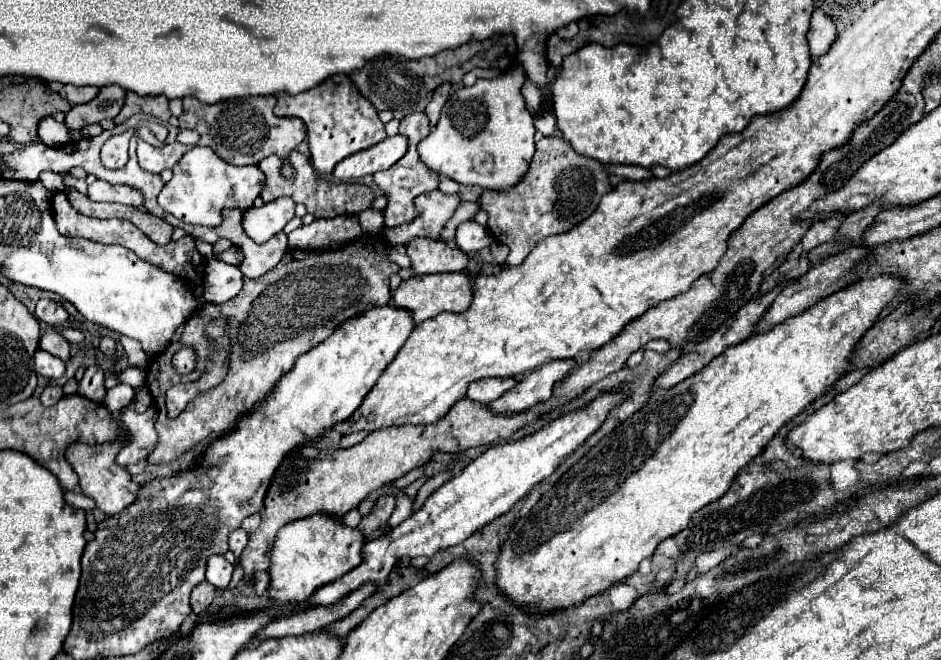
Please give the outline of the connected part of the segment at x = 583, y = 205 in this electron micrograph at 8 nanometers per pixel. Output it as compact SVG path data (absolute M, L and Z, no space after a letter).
M541 137L533 155L529 173L513 187L501 193L483 191L481 209L489 213L489 231L509 247L507 265L515 267L525 261L531 249L545 237L565 233L587 219L599 205L601 197L611 191L605 165L579 155L561 137Z

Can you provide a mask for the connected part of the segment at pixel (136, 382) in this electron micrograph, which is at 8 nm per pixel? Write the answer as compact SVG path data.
M127 368L119 375L119 384L127 383L133 388L139 388L146 383L146 372L139 368Z

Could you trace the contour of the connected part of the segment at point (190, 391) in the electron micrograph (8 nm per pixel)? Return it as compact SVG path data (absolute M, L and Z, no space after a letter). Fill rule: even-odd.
M183 383L183 385L175 385L173 389L167 391L167 411L169 411L169 417L177 417L183 409L177 409L177 405L187 405L193 397L197 397L199 387L197 383Z

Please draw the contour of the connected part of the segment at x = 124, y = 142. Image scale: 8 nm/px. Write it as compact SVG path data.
M129 131L111 137L101 149L101 161L109 169L119 169L127 163L127 149L129 149Z

